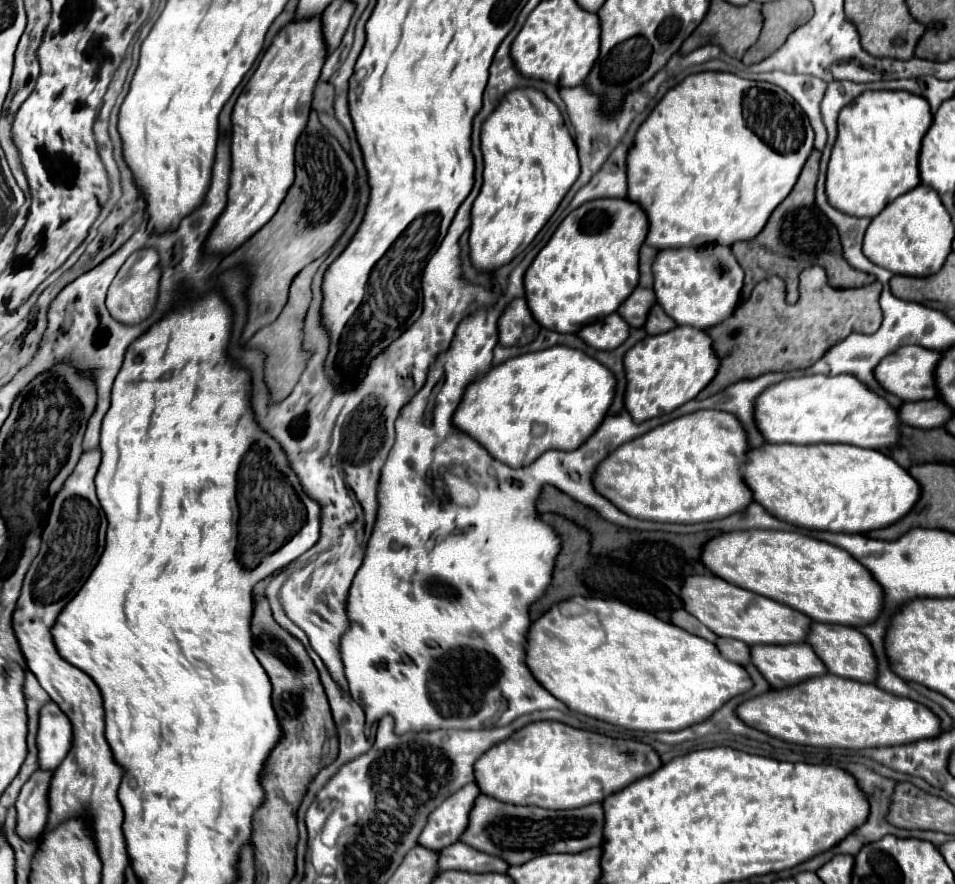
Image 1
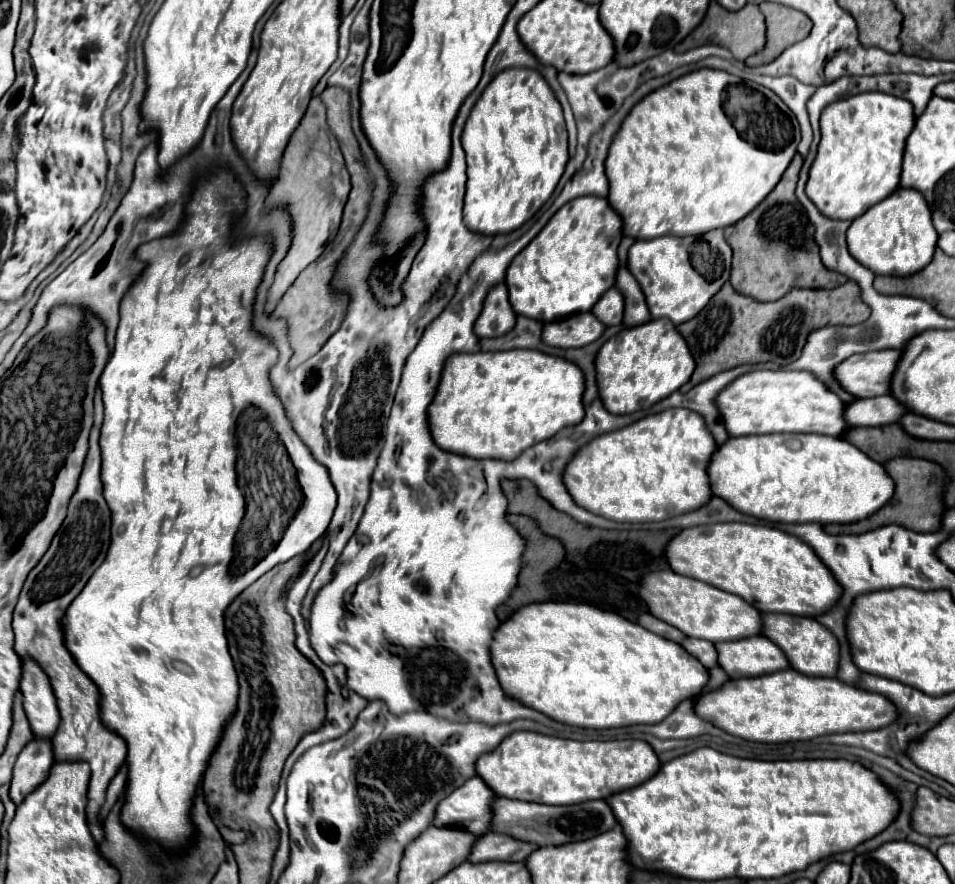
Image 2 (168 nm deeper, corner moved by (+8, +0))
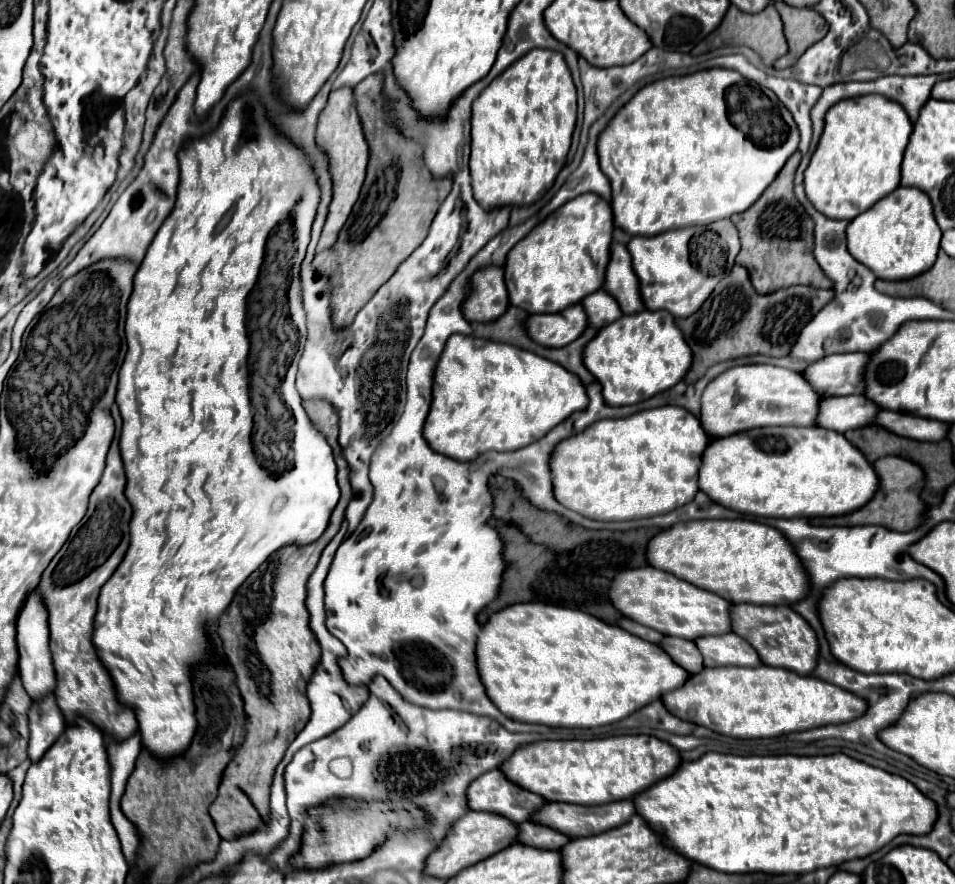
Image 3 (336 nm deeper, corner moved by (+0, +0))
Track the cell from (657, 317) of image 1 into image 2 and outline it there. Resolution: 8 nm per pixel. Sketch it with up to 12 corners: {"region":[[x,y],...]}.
{"region":[[625,266],[617,270],[617,290],[625,300],[623,326],[651,320],[645,296]]}

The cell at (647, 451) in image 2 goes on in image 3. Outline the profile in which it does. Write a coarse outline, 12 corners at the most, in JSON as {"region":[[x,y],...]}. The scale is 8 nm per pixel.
{"region":[[681,406],[595,422],[553,452],[559,502],[605,522],[699,492]]}

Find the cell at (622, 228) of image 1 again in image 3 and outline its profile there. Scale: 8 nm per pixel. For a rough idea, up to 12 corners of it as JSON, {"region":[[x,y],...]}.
{"region":[[555,210],[507,254],[509,302],[557,314],[601,290],[613,210]]}

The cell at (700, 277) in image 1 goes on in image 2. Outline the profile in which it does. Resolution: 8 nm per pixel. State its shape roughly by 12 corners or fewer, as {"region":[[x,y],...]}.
{"region":[[723,230],[637,240],[651,318],[697,316],[729,280]]}

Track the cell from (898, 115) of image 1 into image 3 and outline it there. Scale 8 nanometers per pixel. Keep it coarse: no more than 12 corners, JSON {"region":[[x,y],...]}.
{"region":[[879,94],[837,102],[805,170],[833,220],[891,194],[913,124]]}

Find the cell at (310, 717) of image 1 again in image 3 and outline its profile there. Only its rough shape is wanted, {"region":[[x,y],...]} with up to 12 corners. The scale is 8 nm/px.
{"region":[[303,402],[339,468],[325,534],[247,578],[219,620],[245,702],[225,778],[275,774],[311,716],[305,586],[353,496],[337,414]]}

